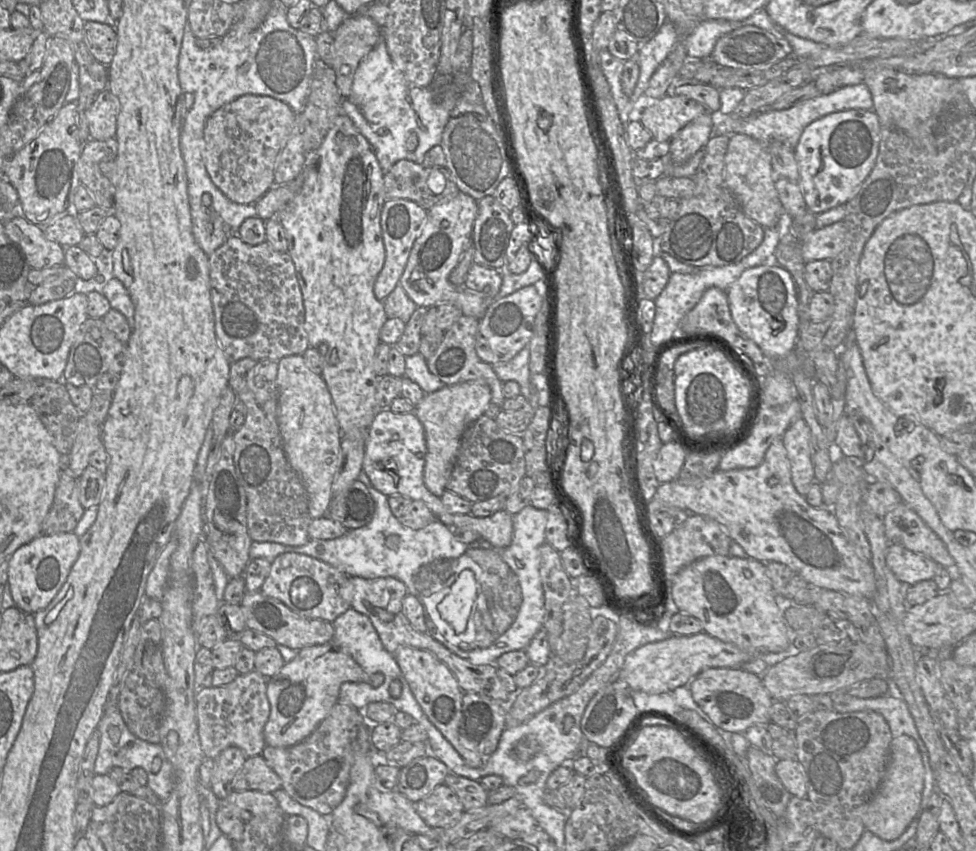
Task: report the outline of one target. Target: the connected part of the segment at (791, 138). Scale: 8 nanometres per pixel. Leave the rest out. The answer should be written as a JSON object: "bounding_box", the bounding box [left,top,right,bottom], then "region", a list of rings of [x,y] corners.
{"bounding_box":[714,83,873,149],"region":[[[864,83],[839,88],[829,94],[801,101],[800,103],[783,110],[768,109],[749,115],[728,115],[718,117],[714,124],[714,134],[746,134],[757,141],[767,144],[772,140],[779,140],[795,149],[804,129],[813,121],[831,113],[850,109],[873,110],[873,101],[869,89]]]}

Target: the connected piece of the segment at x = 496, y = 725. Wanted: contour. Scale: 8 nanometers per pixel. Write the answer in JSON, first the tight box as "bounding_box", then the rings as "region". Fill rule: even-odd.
{"bounding_box":[459,693,506,757],"region":[[[464,693],[459,733],[474,744],[483,757],[489,757],[497,748],[500,737],[506,728],[506,704],[477,693]]]}

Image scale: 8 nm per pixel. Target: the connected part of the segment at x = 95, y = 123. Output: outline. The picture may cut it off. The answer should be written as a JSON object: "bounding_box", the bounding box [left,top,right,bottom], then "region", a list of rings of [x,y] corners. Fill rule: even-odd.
{"bounding_box":[88,89,119,141],"region":[[[108,89],[99,92],[88,113],[90,139],[104,141],[115,137],[119,110],[119,100],[114,94]]]}

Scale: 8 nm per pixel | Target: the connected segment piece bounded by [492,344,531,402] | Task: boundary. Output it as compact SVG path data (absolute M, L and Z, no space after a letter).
M528 344L520 350L510 361L492 365L493 369L502 382L515 381L520 386L520 394L527 401L530 399L531 373L529 370L530 351Z

